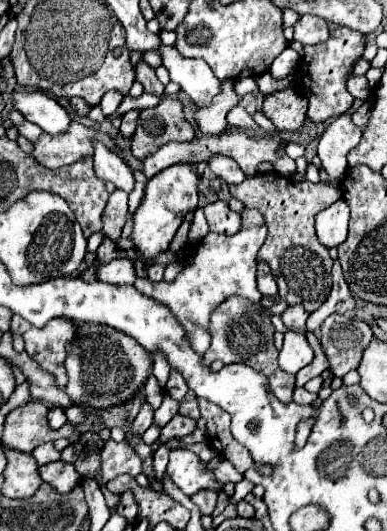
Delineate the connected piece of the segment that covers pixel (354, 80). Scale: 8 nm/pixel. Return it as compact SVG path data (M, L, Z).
M351 76L351 78L347 80L347 88L349 88L349 92L351 92L355 98L361 98L361 100L367 100L369 94L371 94L371 88L369 88L365 76L359 76L359 78L357 78L357 76Z

